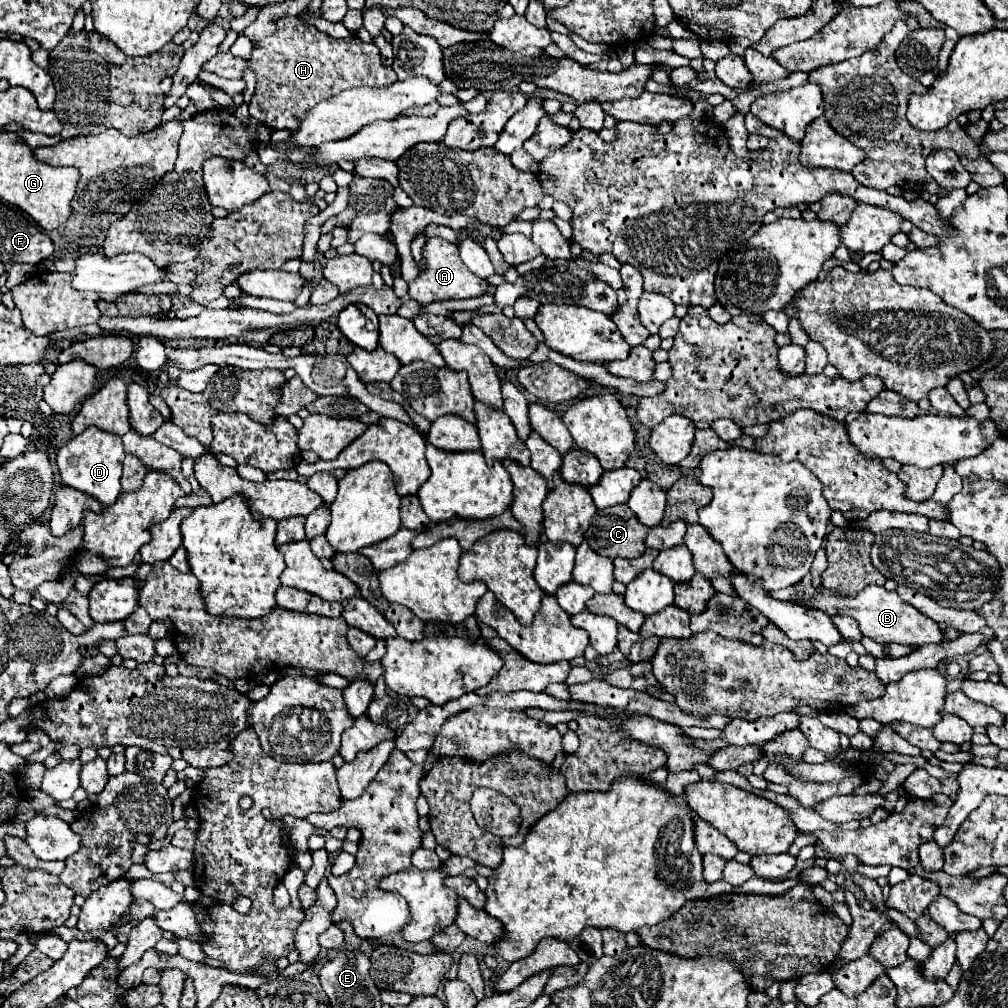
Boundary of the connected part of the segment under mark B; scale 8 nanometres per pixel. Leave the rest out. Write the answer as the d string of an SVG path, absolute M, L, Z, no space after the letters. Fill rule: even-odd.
M806 575L800 583L796 583L796 589L802 591L802 597L796 601L806 605L806 607L818 607L828 615L840 613L840 615L850 615L860 623L862 635L874 639L876 643L900 643L900 645L928 645L928 643L942 643L944 641L944 631L938 627L936 621L930 617L924 617L918 609L912 605L900 601L900 595L896 591L886 591L884 587L878 585L868 585L864 591L856 595L838 595L834 591L828 591L822 587L822 591L816 591L812 587L812 577Z

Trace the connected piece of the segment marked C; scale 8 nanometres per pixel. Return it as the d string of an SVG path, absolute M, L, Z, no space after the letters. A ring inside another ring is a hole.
M616 505L616 507L600 509L592 517L590 527L588 527L584 539L600 555L606 555L610 559L614 559L614 557L634 559L634 557L640 557L644 553L644 549L646 549L646 545L644 545L646 533L648 533L648 527L646 525L640 525L640 521L636 521L636 515L632 513L632 509L628 509L628 505Z

